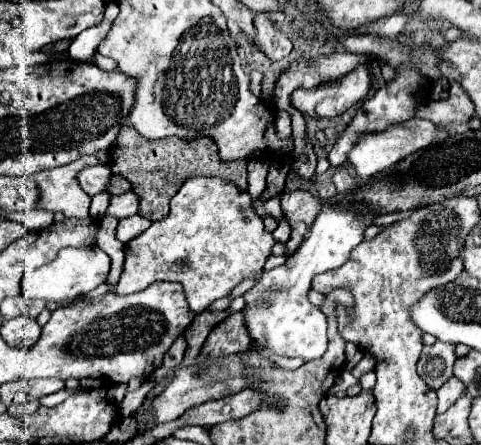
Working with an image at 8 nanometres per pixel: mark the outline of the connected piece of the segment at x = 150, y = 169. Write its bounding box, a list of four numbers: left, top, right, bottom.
[107,126,247,220]

